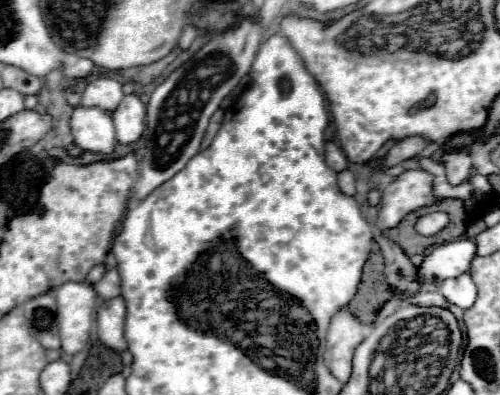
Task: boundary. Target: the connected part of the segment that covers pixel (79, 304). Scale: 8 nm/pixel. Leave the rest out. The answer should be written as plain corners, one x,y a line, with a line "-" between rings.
63,283
53,291
57,299
57,323
61,335
61,351
65,355
79,353
89,339
93,325
97,293
89,283

